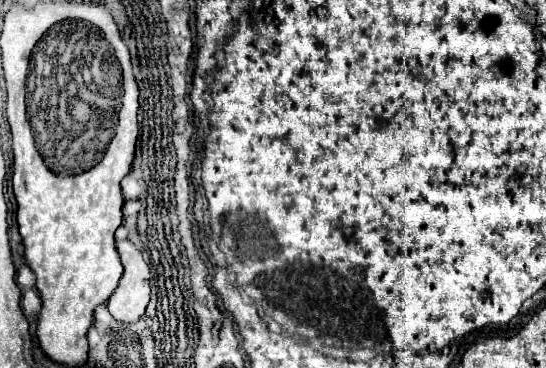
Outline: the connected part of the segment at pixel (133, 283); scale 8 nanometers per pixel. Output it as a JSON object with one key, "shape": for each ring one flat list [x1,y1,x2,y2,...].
{"shape":[[120,240,116,248,120,252,124,274,108,300,108,310,120,322,136,322,150,302,150,268,130,240]]}

